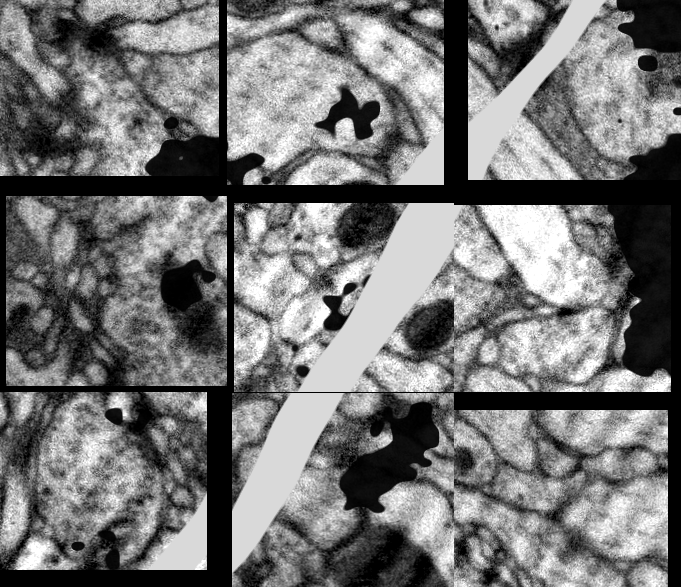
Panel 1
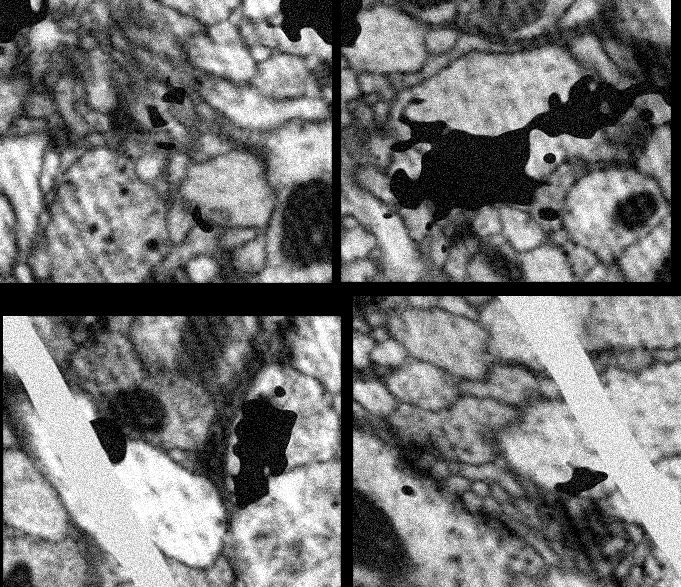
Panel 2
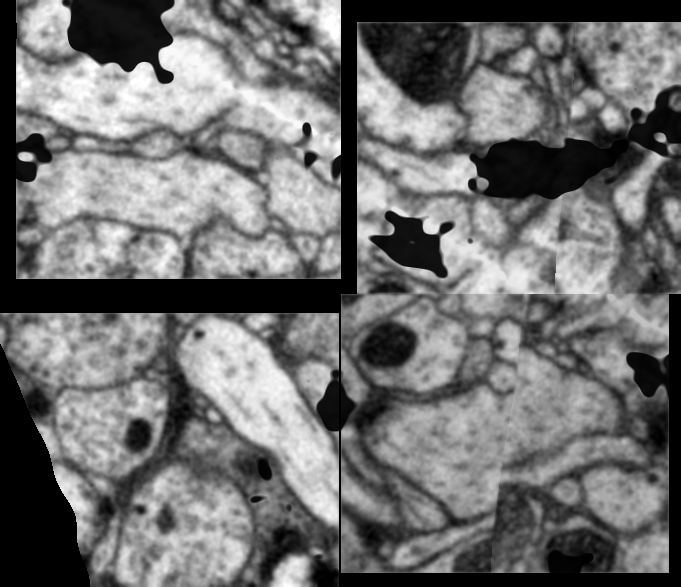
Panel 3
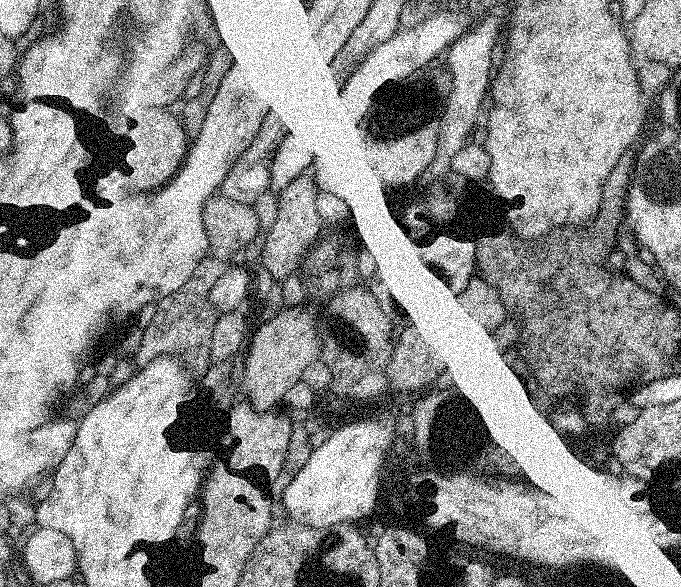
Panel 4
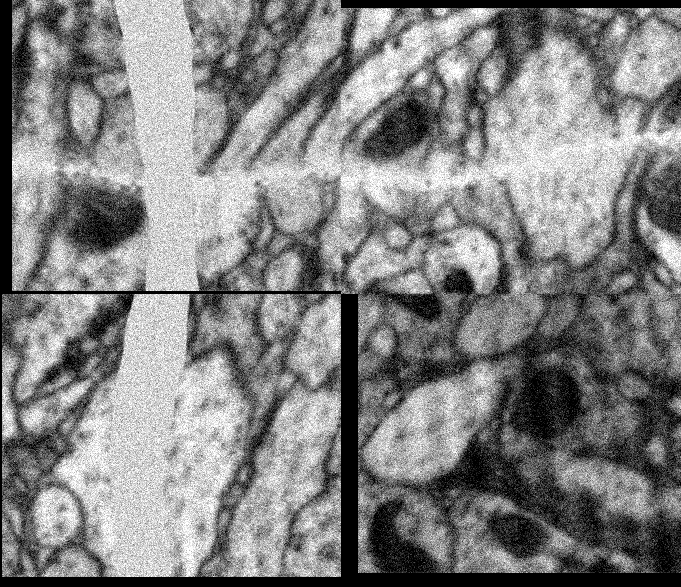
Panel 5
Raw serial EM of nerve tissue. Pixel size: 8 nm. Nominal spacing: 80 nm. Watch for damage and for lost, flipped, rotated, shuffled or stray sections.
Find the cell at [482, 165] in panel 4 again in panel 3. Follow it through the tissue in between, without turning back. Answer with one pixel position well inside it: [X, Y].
[502, 376]

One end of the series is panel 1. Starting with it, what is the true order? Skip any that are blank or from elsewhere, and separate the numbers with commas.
1, 3, 2, 5, 4

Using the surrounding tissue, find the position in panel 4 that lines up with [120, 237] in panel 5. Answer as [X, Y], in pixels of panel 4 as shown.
[100, 259]

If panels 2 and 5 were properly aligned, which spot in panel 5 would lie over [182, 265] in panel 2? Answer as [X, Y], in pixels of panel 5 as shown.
[64, 77]

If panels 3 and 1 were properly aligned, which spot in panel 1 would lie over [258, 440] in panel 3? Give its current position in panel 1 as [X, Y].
[563, 168]

